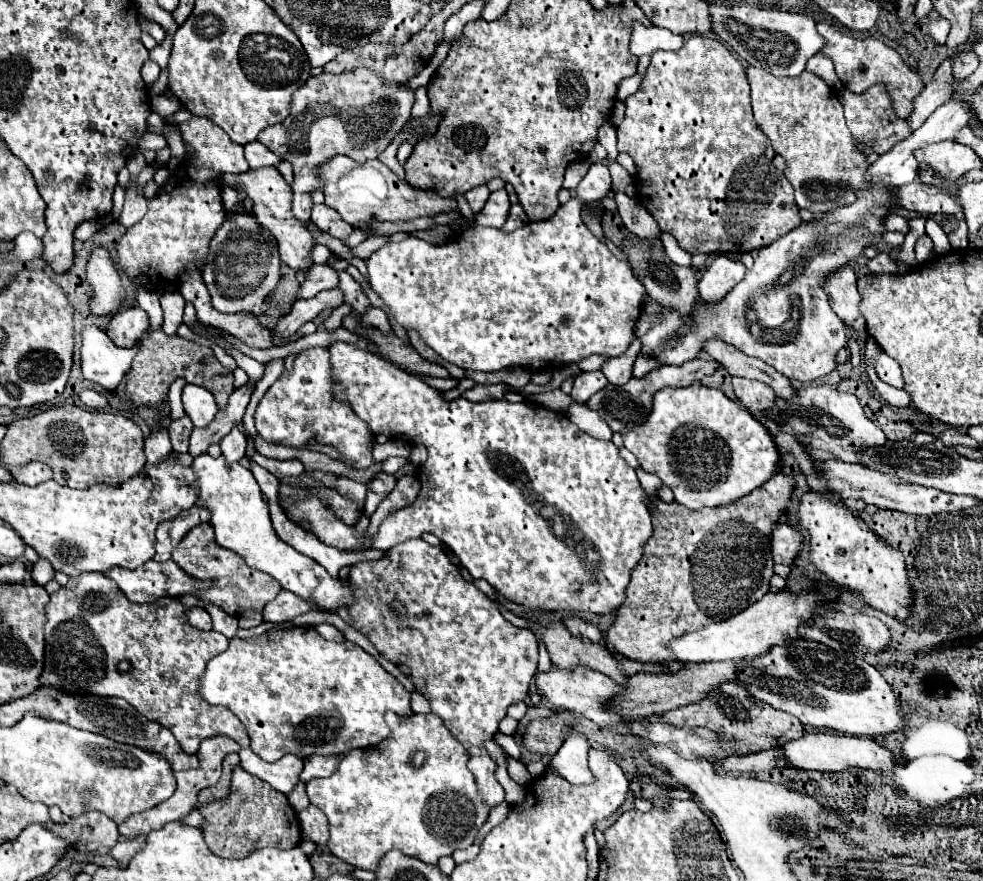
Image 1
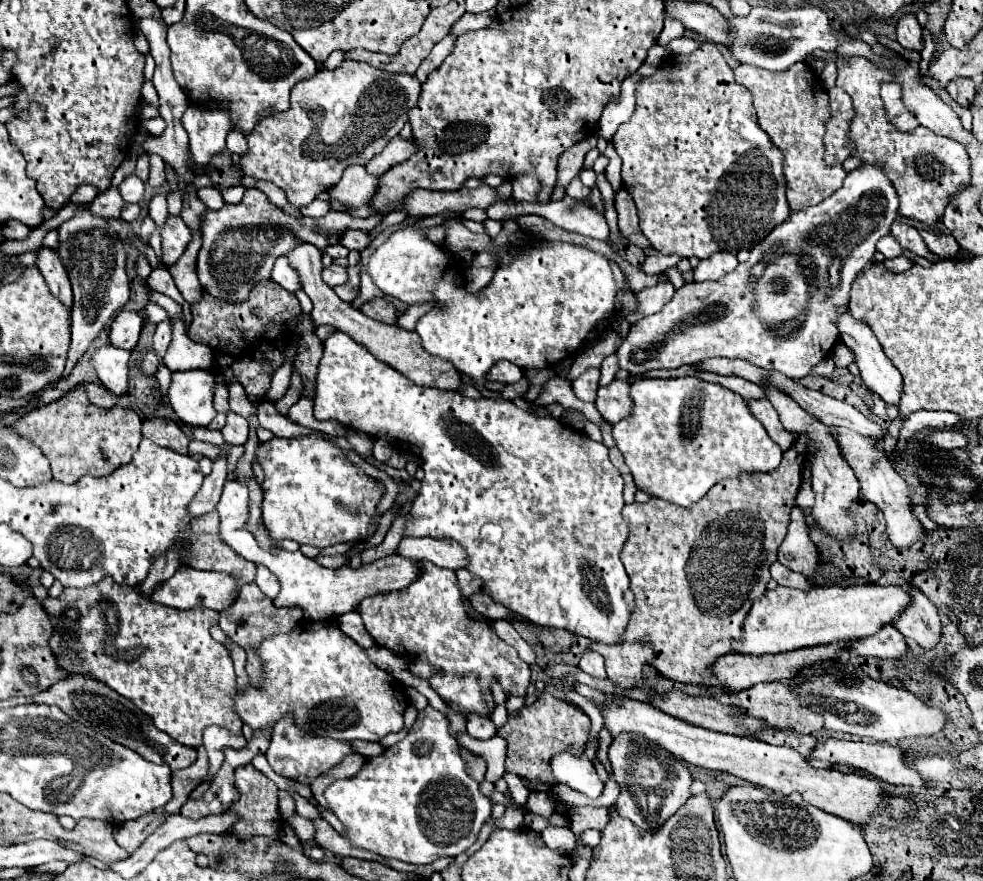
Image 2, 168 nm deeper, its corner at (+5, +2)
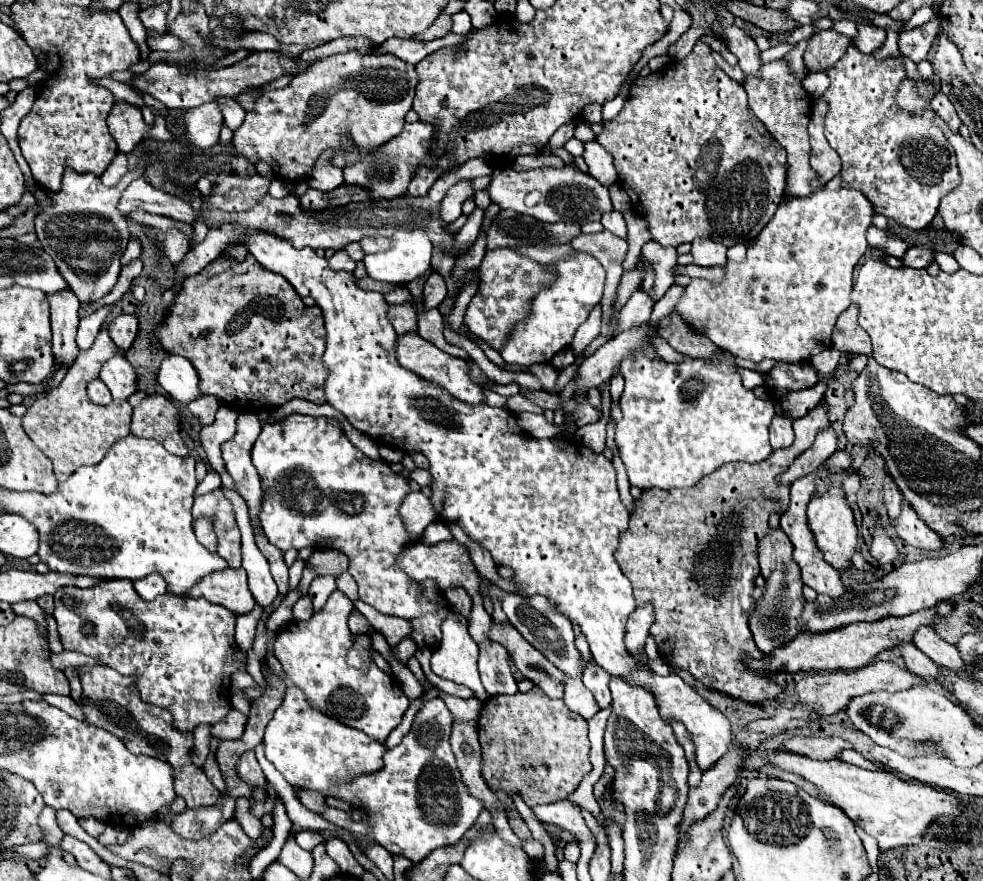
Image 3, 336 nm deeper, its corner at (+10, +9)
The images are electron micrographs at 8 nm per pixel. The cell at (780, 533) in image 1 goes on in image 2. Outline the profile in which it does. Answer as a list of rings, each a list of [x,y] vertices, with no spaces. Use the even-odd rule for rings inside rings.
[[[797,505],[791,511],[791,523],[789,523],[787,537],[783,539],[779,547],[779,561],[787,569],[801,573],[805,577],[815,577],[819,563],[821,563],[819,549],[809,537],[809,525],[805,519],[805,513]]]

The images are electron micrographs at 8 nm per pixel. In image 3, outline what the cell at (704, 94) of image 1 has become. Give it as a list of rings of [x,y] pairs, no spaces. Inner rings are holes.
[[[700,40],[696,42],[696,46],[692,48],[692,52],[686,58],[672,62],[662,74],[648,74],[648,76],[640,78],[636,84],[632,84],[626,106],[622,108],[622,112],[614,120],[604,124],[604,130],[600,136],[596,136],[596,140],[598,140],[598,144],[602,144],[612,154],[614,168],[618,172],[618,184],[632,198],[632,210],[638,212],[646,220],[652,240],[662,244],[662,246],[680,246],[684,242],[692,242],[694,238],[706,238],[706,240],[722,242],[728,248],[734,244],[748,244],[758,236],[762,226],[768,224],[768,220],[774,216],[774,212],[776,212],[776,208],[784,196],[784,186],[786,186],[786,168],[784,168],[786,152],[784,152],[784,148],[776,140],[772,140],[772,134],[760,124],[760,120],[756,120],[754,112],[748,108],[746,92],[744,92],[742,84],[732,80],[714,62],[710,46],[706,42],[700,42]]]

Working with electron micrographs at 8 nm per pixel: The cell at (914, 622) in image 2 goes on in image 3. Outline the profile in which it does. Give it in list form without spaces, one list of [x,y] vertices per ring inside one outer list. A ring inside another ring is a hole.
[[[930,624],[920,626],[920,628],[914,632],[914,640],[912,640],[912,642],[914,642],[914,646],[916,646],[918,650],[922,650],[922,652],[924,652],[928,658],[932,658],[936,664],[946,666],[946,668],[962,674],[962,666],[964,666],[964,664],[960,662],[958,650],[956,650],[952,644],[944,642],[944,640],[936,634],[934,626],[930,626]]]

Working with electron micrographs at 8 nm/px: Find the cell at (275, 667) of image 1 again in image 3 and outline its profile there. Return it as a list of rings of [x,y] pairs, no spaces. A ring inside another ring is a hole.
[[[334,590],[326,606],[320,612],[314,612],[310,620],[292,620],[276,634],[274,656],[280,660],[288,680],[306,694],[312,708],[344,726],[362,730],[370,738],[384,742],[400,724],[410,702],[400,684],[396,688],[394,678],[382,672],[374,662],[368,662],[366,672],[346,664],[346,656],[354,646],[352,632],[348,628],[348,616],[352,610],[352,602],[340,590]]]

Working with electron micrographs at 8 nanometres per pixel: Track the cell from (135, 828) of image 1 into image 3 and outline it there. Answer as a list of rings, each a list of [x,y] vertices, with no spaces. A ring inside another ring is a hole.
[[[230,710],[228,716],[210,728],[212,738],[224,738],[224,740],[236,740],[242,736],[246,724],[246,716],[240,714],[238,710]]]

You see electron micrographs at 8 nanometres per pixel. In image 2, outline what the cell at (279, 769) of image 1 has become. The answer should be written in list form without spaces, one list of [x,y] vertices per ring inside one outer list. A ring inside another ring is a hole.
[[[291,791],[291,795],[297,797],[297,799],[295,799],[295,801],[297,801],[297,815],[301,815],[301,817],[305,817],[305,819],[319,819],[319,817],[321,817],[321,811],[319,811],[309,799],[297,795],[295,791]]]

